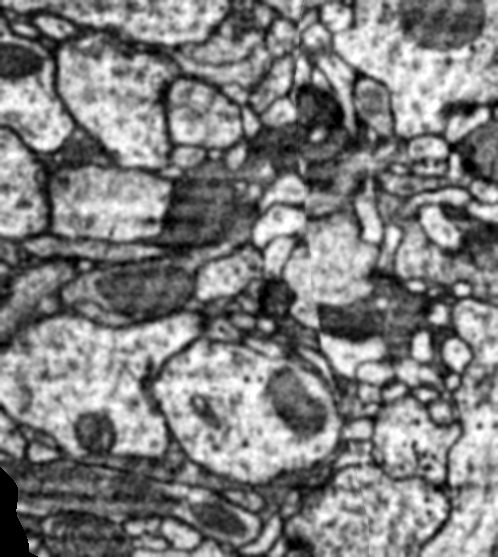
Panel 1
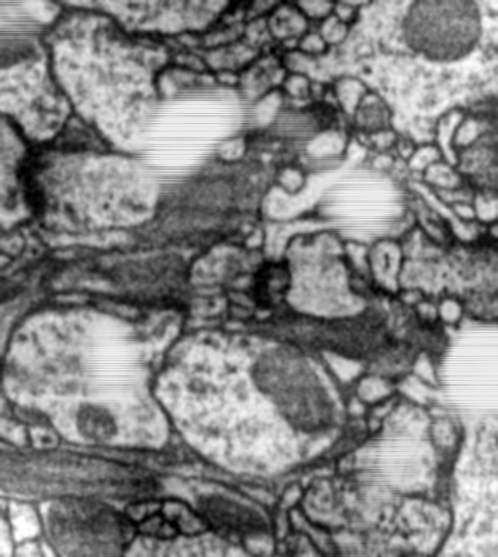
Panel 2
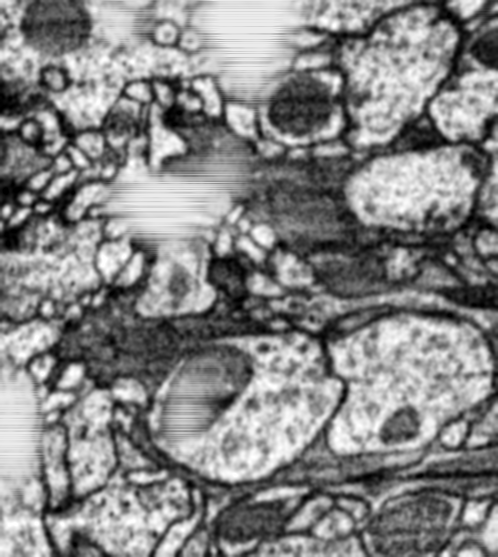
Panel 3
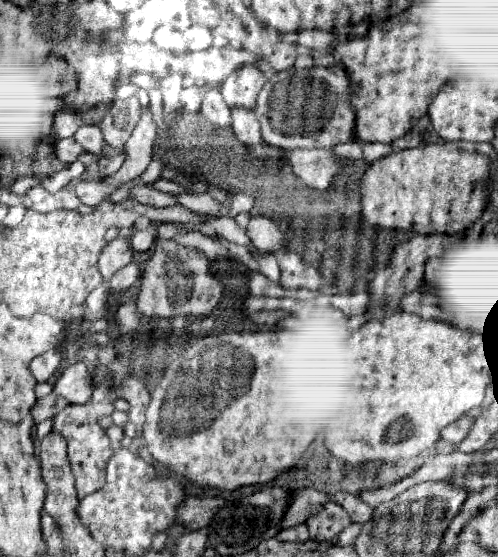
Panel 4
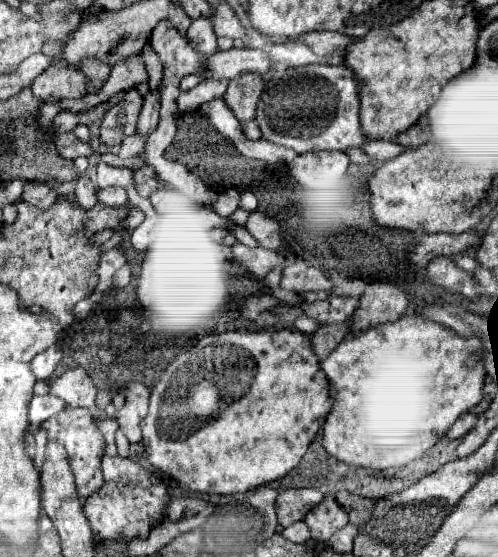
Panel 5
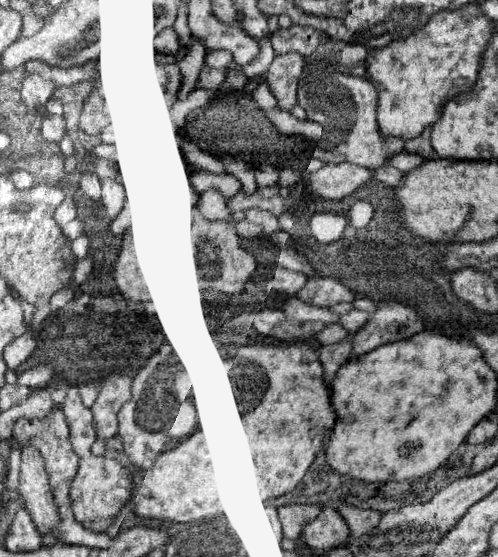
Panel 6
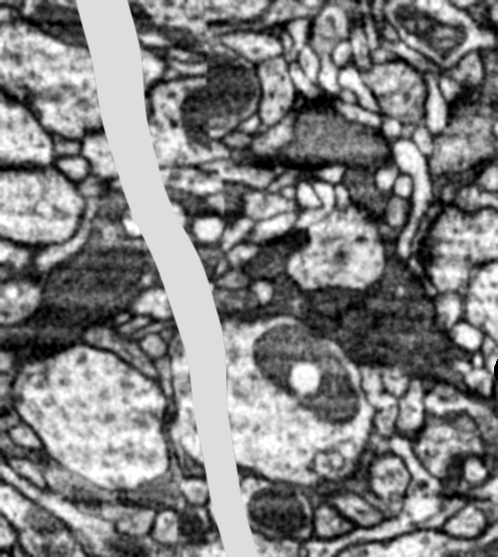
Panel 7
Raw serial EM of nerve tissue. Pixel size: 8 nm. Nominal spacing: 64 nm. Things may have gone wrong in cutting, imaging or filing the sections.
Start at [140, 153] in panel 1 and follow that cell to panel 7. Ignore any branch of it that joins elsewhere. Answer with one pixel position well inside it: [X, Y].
[63, 86]

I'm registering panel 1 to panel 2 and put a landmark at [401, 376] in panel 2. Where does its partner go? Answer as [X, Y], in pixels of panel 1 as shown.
[400, 363]

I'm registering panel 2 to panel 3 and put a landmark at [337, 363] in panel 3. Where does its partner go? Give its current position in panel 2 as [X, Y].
[160, 363]

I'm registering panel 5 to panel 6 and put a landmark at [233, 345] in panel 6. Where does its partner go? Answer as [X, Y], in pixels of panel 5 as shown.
[211, 365]

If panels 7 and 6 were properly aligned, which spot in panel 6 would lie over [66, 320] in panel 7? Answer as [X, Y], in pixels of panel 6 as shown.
[431, 310]

